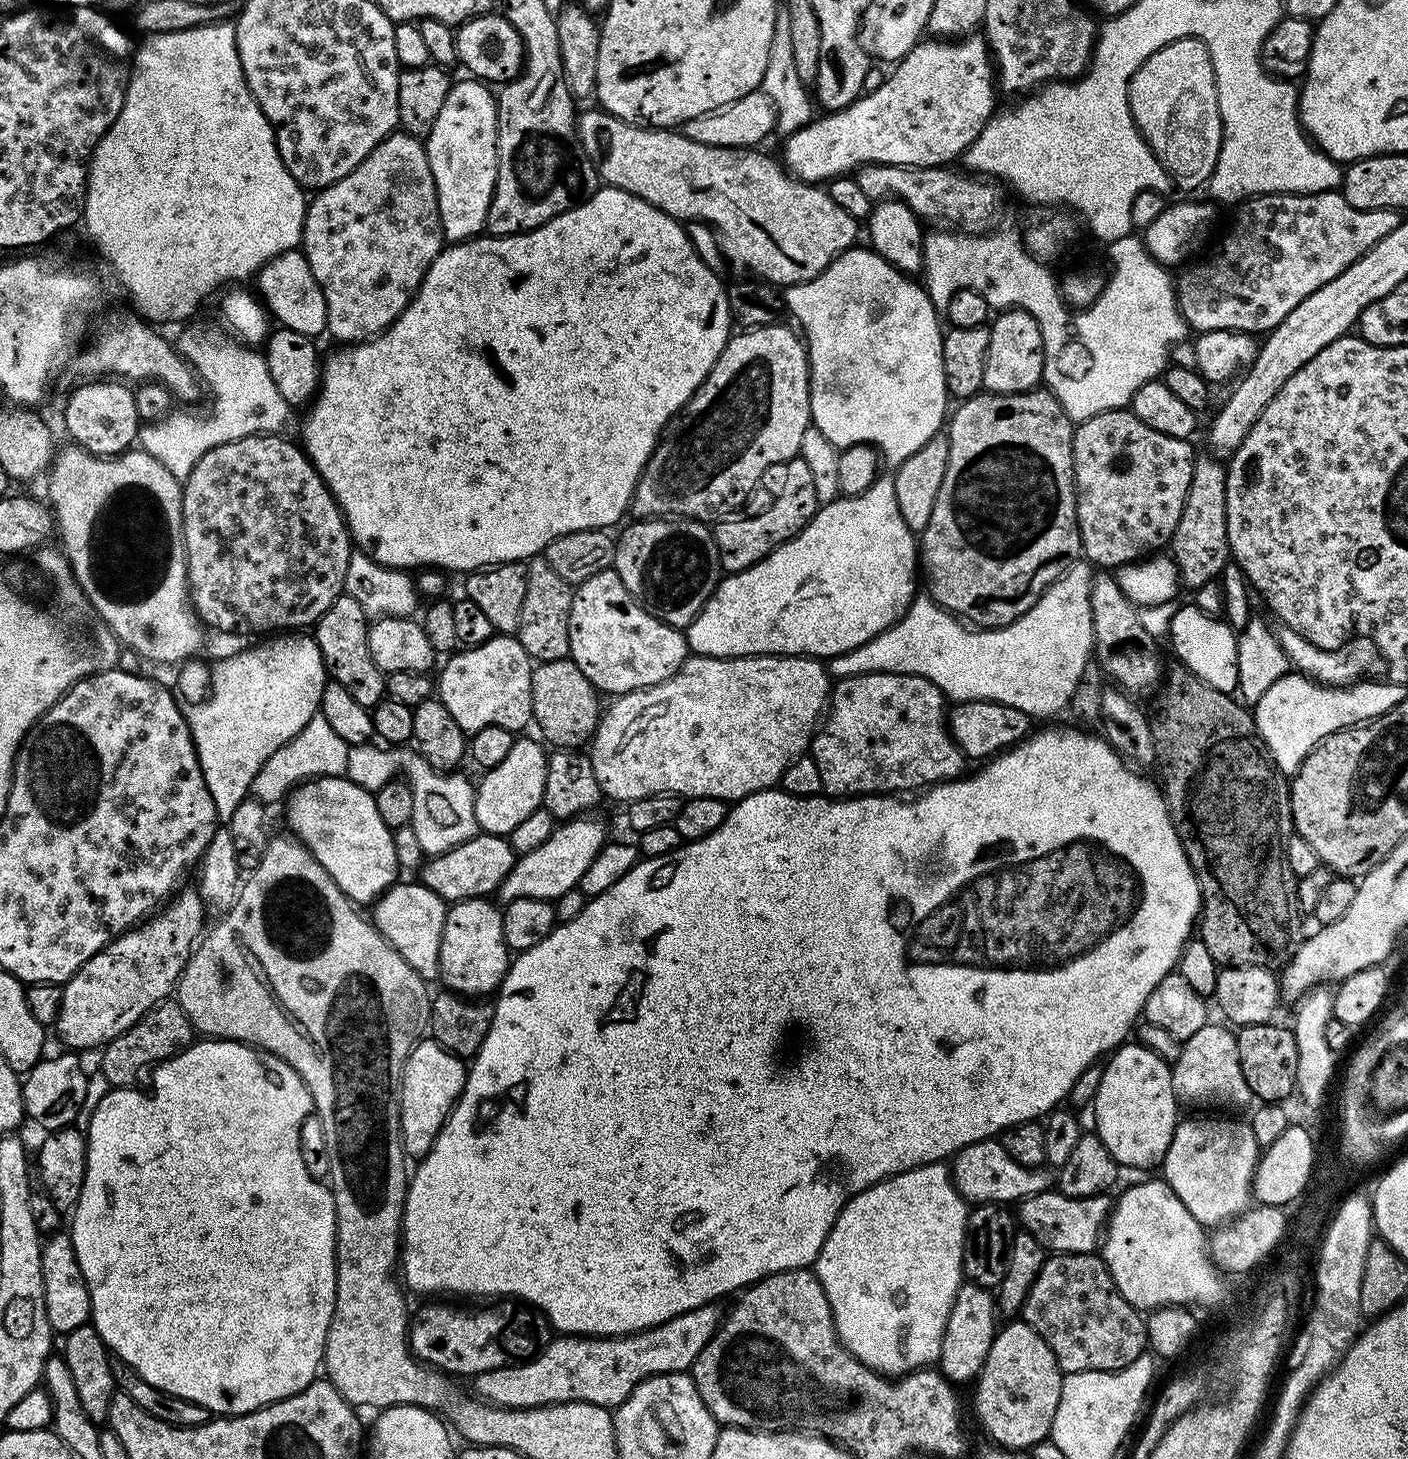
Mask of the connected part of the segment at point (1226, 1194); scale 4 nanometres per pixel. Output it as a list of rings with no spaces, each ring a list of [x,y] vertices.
[[[1181,1119],[1162,1161],[1162,1179],[1201,1226],[1219,1226],[1248,1211],[1253,1203],[1252,1178],[1261,1155],[1251,1123]]]

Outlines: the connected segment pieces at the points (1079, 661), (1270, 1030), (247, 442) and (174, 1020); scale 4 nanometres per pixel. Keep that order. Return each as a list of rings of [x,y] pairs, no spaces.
[[[1087,563],[1071,564],[1068,571],[1042,593],[1038,602],[1030,606],[1030,610],[1026,610],[1026,614],[1022,614],[1004,628],[981,630],[969,626],[945,608],[941,608],[931,595],[917,595],[899,622],[891,624],[885,632],[870,638],[870,642],[858,646],[854,651],[831,657],[826,667],[836,680],[875,672],[914,674],[941,688],[945,697],[952,702],[993,700],[999,704],[1014,706],[1014,710],[1022,710],[1029,718],[1052,716],[1063,708],[1065,711],[1071,705],[1074,690],[1082,678],[1082,670],[1086,670],[1089,660],[1094,656],[1090,614],[1093,575],[1093,569]]]
[[[1276,1023],[1245,1024],[1235,1033],[1242,1075],[1253,1097],[1265,1104],[1287,1101],[1287,1096],[1296,1092],[1298,1078],[1298,1042],[1295,1031]]]
[[[257,434],[255,436],[247,436],[241,440],[234,442],[226,442],[222,446],[214,446],[214,450],[210,450],[206,454],[202,454],[202,458],[198,458],[198,462],[194,466],[194,470],[188,476],[188,479],[182,484],[182,530],[184,531],[184,552],[188,555],[188,598],[201,623],[209,629],[217,628],[220,632],[268,632],[264,634],[276,634],[281,630],[304,630],[307,626],[315,625],[317,620],[322,618],[322,614],[326,614],[326,610],[330,610],[330,606],[345,591],[344,583],[346,582],[347,564],[354,553],[354,545],[352,535],[348,532],[348,523],[344,520],[340,508],[336,505],[336,499],[332,496],[332,491],[324,485],[324,480],[317,474],[316,468],[308,459],[304,450],[299,443],[291,444],[288,440],[283,440],[280,434]]]
[[[175,1002],[158,1004],[151,1008],[137,1024],[130,1026],[130,1030],[118,1034],[118,1038],[103,1045],[99,1053],[101,1056],[98,1070],[106,1074],[106,1082],[112,1088],[132,1088],[143,1068],[151,1069],[155,1065],[164,1063],[171,1056],[184,1051],[193,1040],[194,1029],[190,1018],[186,1018],[182,1006]]]

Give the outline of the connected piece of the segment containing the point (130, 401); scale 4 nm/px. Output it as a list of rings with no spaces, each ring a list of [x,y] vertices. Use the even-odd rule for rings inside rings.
[[[96,378],[84,382],[72,392],[64,408],[64,428],[79,447],[93,456],[111,458],[129,451],[137,443],[142,421],[138,414],[135,391],[116,378]]]

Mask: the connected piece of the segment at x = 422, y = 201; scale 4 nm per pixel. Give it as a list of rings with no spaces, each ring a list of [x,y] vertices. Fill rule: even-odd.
[[[397,130],[390,133],[378,146],[374,146],[372,153],[346,178],[334,182],[330,186],[319,189],[316,196],[307,201],[306,211],[304,213],[304,238],[302,241],[302,251],[306,262],[310,262],[310,270],[314,270],[314,278],[326,298],[326,310],[328,311],[327,335],[332,335],[334,339],[341,340],[339,343],[344,346],[359,344],[365,340],[372,339],[373,336],[379,336],[406,310],[406,306],[411,302],[419,288],[426,270],[438,258],[441,248],[445,247],[446,241],[442,222],[438,214],[438,198],[436,197],[436,187],[434,186],[434,174],[430,174],[430,162],[428,161],[428,149],[417,137],[406,134],[403,130]]]

